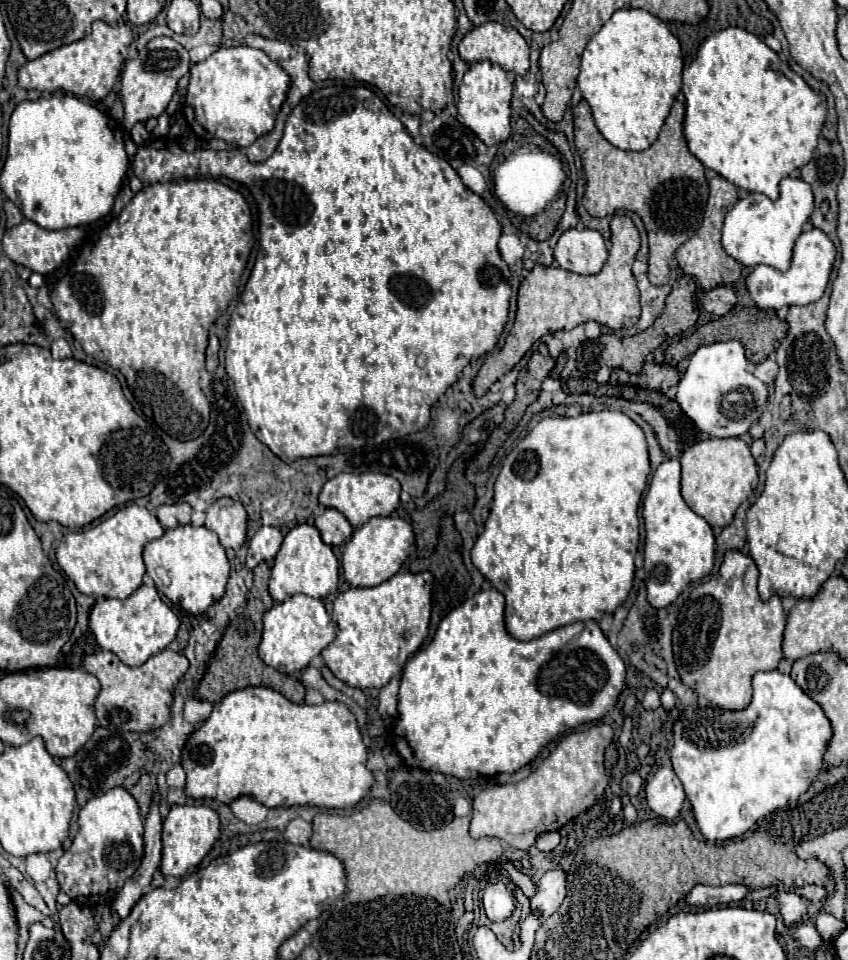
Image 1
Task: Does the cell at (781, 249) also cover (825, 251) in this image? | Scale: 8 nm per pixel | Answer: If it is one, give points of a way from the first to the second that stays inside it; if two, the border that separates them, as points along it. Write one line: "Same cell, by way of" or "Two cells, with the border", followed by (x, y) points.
Two cells, with the border (748, 270), (758, 265), (769, 265), (774, 269), (779, 269), (783, 272), (787, 271), (791, 265), (796, 239), (806, 228)

